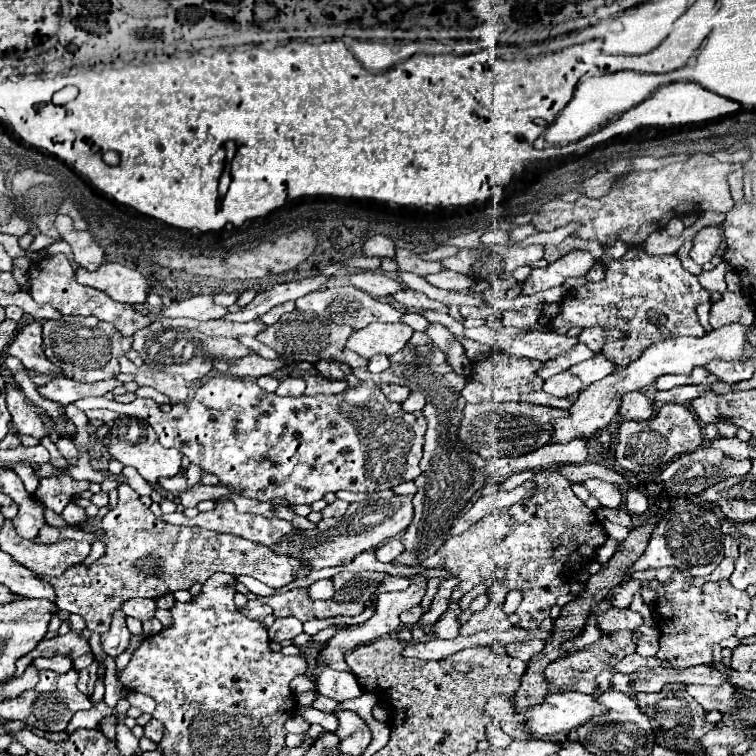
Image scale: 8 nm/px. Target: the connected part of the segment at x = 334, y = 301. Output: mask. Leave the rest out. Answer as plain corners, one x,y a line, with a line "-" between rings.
338,286
338,288
328,288
322,292
312,292
312,294
302,296
298,300
298,308
300,310
312,310
312,312
328,318
328,320
334,320
336,324
348,324
354,330
366,328
372,322
400,322
400,318
404,316
400,310
392,308
386,302
372,298
370,294
366,294
354,286

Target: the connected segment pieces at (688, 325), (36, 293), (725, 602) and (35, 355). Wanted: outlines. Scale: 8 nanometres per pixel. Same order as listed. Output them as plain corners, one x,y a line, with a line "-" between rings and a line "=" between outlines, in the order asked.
630,248
620,260
604,260
608,262
608,270
602,282
578,286
562,300
562,310
552,320
558,334
588,326
626,332
622,340
606,340
602,348
602,354
618,366
634,362
650,344
658,340
704,334
704,328
696,316
696,306
710,302
710,294
700,286
696,276
682,268
678,256
650,256
644,248
=
54,254
54,256
44,256
38,262
32,264
28,270
28,284
30,284
30,296
44,304
50,302
54,308
58,308
62,314
78,314
78,316
96,316
104,322
110,322
122,336
132,336
136,330
146,328
150,324
150,318
142,316
136,312
130,304
122,304
106,296
102,290
82,286
74,278
74,266
66,258
66,254
=
676,570
674,578
666,586
650,582
656,592
654,620
662,632
658,658
670,662
670,668
684,670
698,664
708,664
712,660
712,646
736,632
736,626
746,620
750,610
750,598
746,592
736,590
728,580
704,582
702,586
688,584
692,576
684,570
=
38,322
24,326
16,334
14,342
8,346
8,354
16,356
28,370
40,374
60,374
60,368
56,368
56,364
52,364
44,354
42,326

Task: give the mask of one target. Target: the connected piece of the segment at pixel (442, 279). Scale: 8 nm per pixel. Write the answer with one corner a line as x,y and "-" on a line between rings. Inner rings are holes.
442,270
438,274
432,274
432,276
426,276
426,280
436,286
436,288
444,288
444,290
466,290
474,284
474,280
470,280
468,276
464,274
458,274
458,272
452,272
452,270

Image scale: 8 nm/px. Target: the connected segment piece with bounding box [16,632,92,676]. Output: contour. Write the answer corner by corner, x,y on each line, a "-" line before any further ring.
68,632
66,636
56,636
56,638
50,638
50,640
42,640
42,644
38,644
38,648
34,648
34,652
28,652
26,656
22,656
16,664
16,676
24,674
26,666
42,656
42,658
50,658
50,656
70,656
70,658
78,658
82,654
90,654
90,642
78,634
78,632

